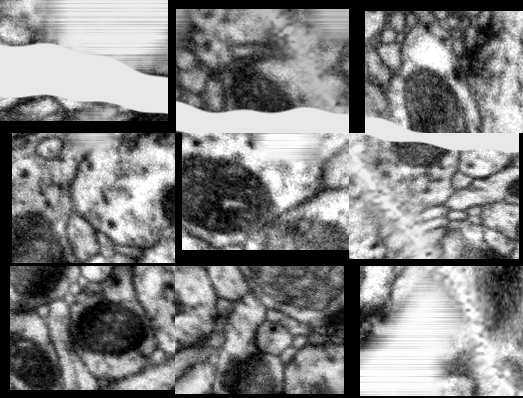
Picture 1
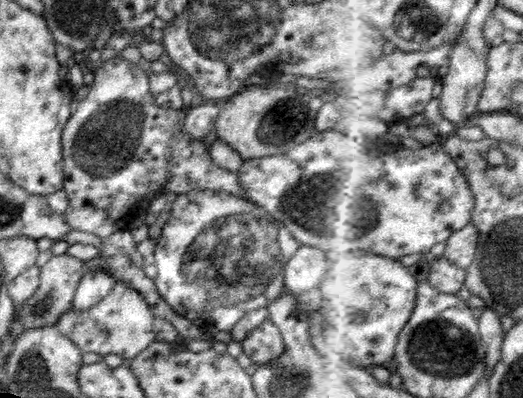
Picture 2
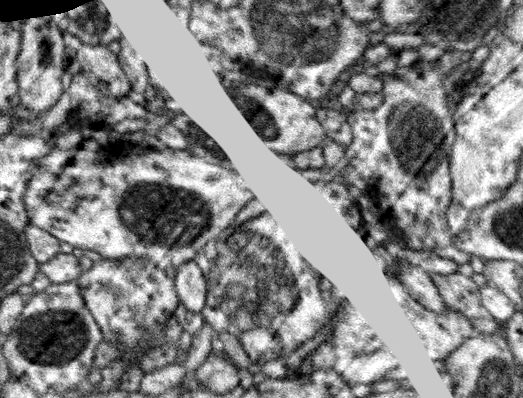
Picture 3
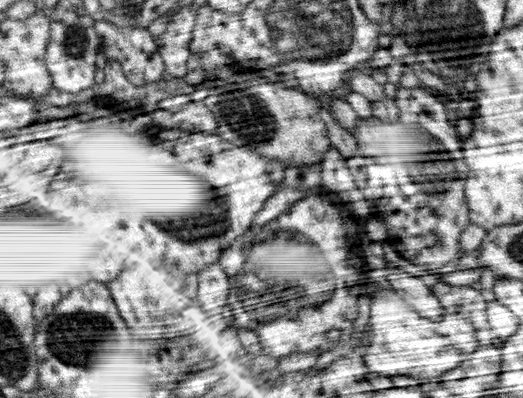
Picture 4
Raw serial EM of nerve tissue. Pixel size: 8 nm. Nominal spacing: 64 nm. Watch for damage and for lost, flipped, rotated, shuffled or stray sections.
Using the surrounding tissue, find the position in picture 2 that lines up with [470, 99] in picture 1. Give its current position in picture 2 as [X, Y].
[69, 120]

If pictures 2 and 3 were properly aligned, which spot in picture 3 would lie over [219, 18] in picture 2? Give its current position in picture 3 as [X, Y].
[306, 26]

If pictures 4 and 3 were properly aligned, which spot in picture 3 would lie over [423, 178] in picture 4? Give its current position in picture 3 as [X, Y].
[408, 153]

